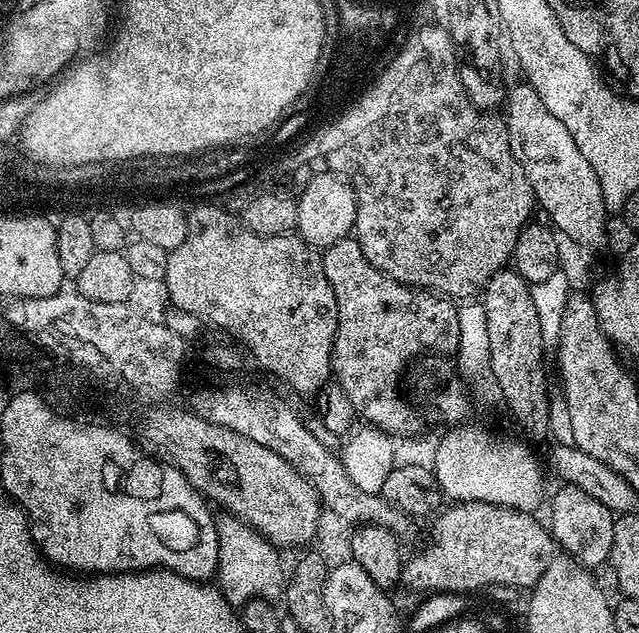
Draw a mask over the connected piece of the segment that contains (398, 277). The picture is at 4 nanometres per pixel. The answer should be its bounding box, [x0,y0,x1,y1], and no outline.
[323,23,535,299]

